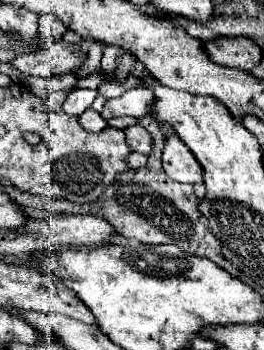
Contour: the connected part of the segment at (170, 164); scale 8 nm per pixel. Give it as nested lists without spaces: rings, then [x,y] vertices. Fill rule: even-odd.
[[[171,133],[167,137],[165,149],[163,149],[163,169],[165,173],[179,183],[201,183],[203,181],[203,169],[191,149],[177,137],[177,133]]]

